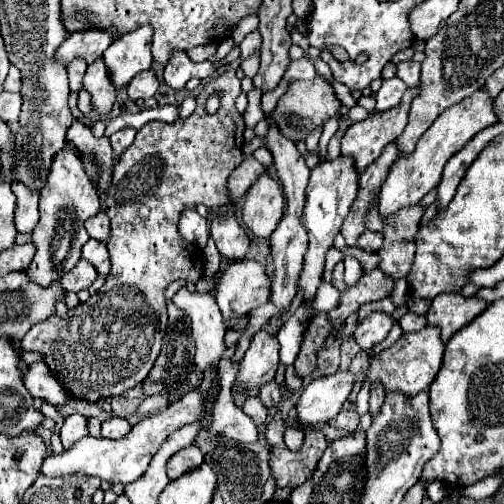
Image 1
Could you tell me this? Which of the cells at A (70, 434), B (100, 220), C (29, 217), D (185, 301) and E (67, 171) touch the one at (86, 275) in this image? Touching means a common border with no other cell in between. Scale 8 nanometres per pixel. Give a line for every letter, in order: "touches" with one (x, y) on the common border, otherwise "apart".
A: apart
B: apart
C: apart
D: apart
E: touches (71, 268)

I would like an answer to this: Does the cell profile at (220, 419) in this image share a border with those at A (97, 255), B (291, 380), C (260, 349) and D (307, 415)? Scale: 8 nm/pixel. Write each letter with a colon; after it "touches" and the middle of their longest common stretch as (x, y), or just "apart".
A: apart
B: apart
C: touches (231, 386)
D: apart

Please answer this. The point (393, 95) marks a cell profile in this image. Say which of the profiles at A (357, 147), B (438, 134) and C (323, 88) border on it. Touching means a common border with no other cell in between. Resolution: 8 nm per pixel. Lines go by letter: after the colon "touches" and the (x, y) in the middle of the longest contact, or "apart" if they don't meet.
A: touches (393, 106)
B: apart
C: apart

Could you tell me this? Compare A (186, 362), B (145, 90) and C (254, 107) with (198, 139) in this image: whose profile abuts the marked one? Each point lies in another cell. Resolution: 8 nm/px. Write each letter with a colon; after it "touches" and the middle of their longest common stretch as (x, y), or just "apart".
A: touches (161, 342)
B: apart
C: touches (243, 120)

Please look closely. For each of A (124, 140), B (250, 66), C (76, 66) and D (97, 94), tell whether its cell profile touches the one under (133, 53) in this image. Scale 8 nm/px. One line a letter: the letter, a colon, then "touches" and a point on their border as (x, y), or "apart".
A: apart
B: apart
C: apart
D: touches (108, 72)

